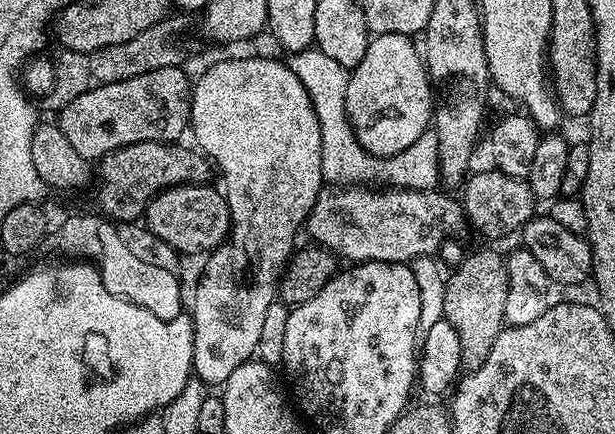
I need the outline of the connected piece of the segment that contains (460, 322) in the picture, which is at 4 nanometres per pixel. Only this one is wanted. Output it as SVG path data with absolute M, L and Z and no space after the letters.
M477 250L466 253L465 259L452 267L447 280L447 297L443 299L443 312L463 344L462 367L466 371L479 368L495 344L495 336L505 326L503 304L507 304L506 255L497 250Z

